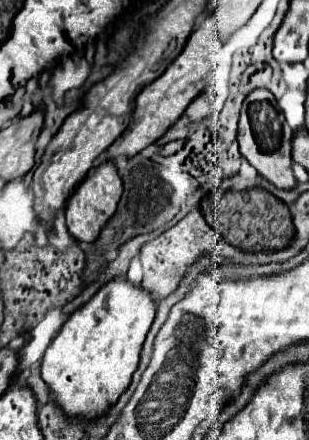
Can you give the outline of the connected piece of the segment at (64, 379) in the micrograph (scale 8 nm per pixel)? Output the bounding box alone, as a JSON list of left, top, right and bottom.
[41,277,155,415]

